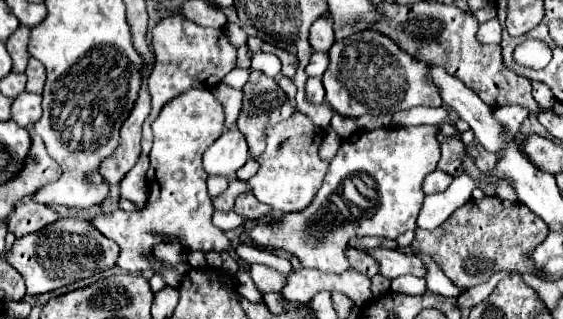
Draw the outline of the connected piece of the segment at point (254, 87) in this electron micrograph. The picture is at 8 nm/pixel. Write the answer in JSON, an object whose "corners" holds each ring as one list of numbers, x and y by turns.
{"corners":[[251,68,249,80,243,86,243,108,241,108,239,118,237,118,237,128,245,136,245,140,249,144,251,158,259,158,261,152,265,150,265,140,267,140,265,130,271,128,271,126,275,126,275,124,279,124,279,122,283,122,283,120,287,120,293,112,295,110,293,110,293,106,289,106,287,96,279,88,279,84,275,80,267,78,261,70,253,70]]}

